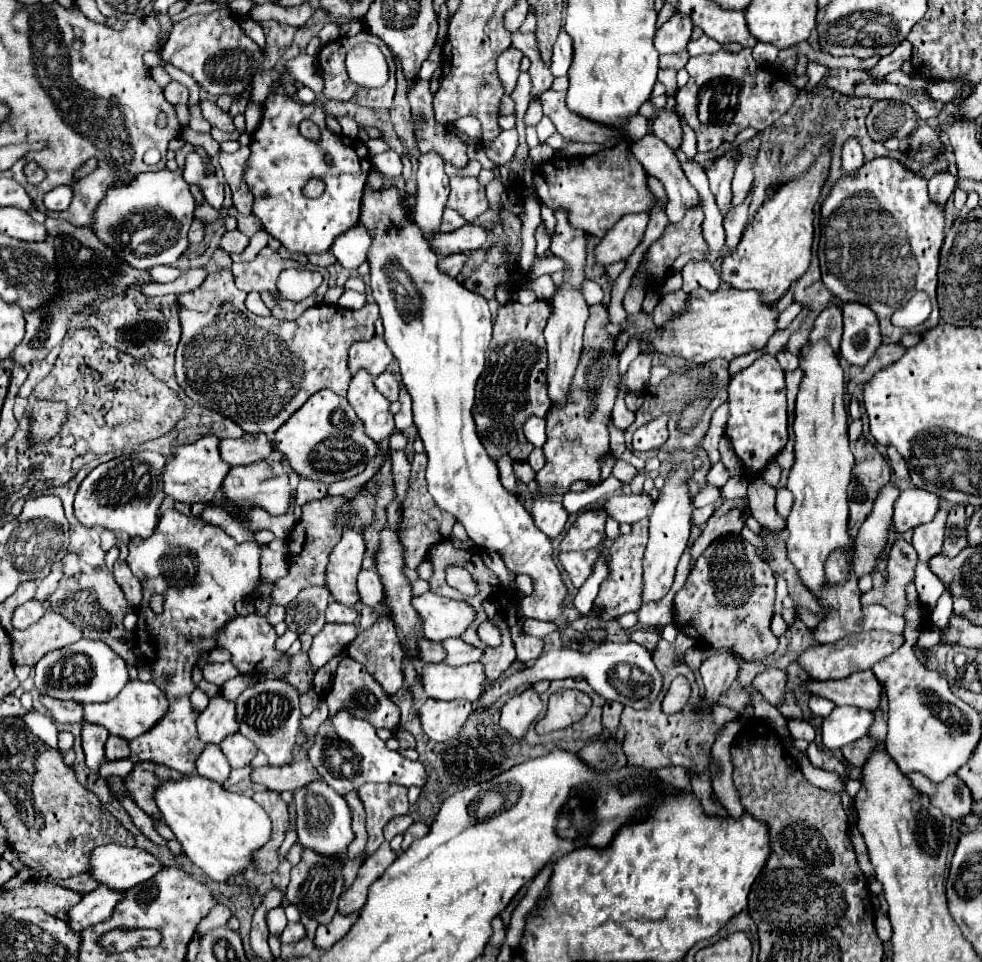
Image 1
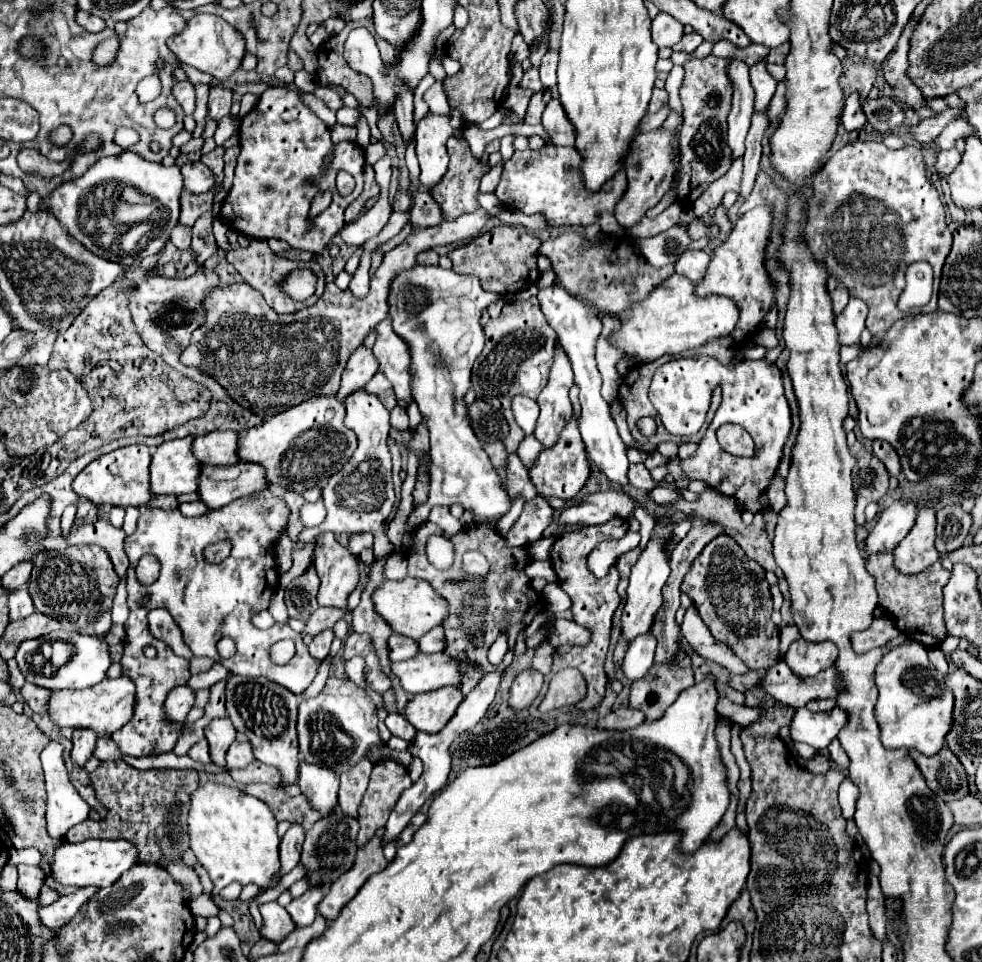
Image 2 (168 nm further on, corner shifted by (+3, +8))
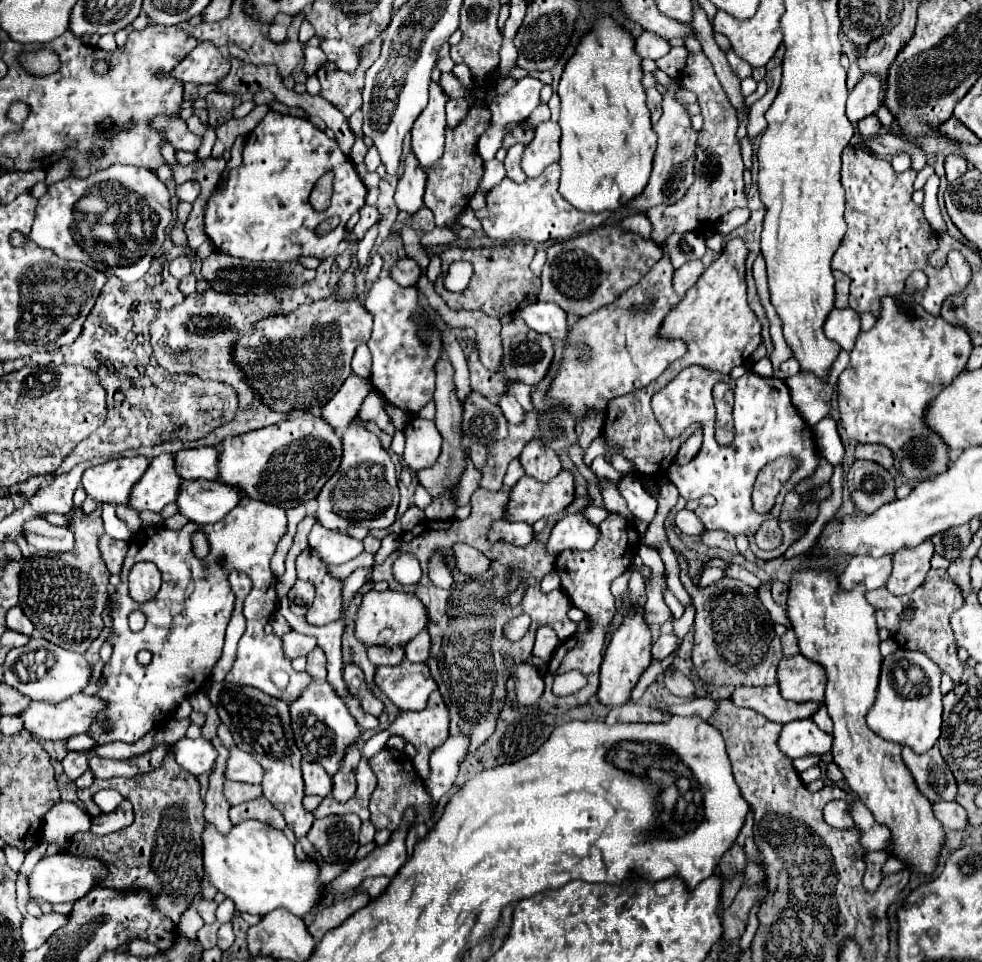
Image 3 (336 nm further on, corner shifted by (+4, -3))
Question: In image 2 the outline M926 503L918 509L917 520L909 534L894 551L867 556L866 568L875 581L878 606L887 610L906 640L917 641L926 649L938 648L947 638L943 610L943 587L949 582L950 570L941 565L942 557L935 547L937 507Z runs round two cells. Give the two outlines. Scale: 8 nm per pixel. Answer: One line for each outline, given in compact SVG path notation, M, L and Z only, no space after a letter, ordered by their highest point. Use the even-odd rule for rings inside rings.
M932 505L920 506L915 525L893 551L896 568L901 573L920 573L942 557L935 547L937 507L929 507Z
M893 551L874 553L867 556L866 560L867 571L875 581L878 606L887 610L888 616L902 631L906 640L917 641L926 649L938 648L948 636L944 622L942 590L949 582L951 571L941 564L941 560L937 560L920 573L906 575L897 570Z

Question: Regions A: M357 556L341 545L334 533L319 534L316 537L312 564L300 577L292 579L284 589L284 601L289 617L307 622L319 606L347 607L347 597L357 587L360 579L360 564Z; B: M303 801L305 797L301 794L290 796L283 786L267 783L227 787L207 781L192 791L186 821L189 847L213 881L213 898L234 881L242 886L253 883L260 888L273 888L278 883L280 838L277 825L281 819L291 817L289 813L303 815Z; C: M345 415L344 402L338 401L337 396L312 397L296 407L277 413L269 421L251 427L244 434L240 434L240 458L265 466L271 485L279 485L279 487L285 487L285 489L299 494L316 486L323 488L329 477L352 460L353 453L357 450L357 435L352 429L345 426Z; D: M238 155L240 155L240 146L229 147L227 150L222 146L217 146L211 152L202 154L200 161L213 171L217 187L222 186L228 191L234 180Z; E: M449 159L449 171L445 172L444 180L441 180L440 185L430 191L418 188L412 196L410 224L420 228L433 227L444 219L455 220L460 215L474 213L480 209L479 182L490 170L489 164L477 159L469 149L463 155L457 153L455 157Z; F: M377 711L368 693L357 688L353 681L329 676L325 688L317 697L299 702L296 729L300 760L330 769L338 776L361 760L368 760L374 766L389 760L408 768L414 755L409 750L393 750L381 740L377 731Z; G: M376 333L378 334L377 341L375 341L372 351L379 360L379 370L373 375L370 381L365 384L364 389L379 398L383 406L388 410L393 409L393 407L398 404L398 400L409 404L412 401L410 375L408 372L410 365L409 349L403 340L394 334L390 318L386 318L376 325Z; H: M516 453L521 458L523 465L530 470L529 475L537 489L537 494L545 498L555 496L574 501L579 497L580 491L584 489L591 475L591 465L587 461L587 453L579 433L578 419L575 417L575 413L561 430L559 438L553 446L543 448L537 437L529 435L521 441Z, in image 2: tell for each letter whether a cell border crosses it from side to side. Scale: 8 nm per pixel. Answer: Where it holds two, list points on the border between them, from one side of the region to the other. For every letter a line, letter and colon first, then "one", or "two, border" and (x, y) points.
A: two, border (312, 563), (319, 579), (316, 600), (320, 605)
B: two, border (243, 787), (242, 789), (245, 792), (252, 796), (257, 796), (278, 821)
C: one
D: two, border (226, 150), (223, 155), (224, 175), (221, 182), (222, 185)
E: two, border (430, 191), (429, 193), (439, 205), (444, 218)
F: one
G: two, border (378, 371), (384, 374), (392, 386), (397, 400)
H: two, border (543, 448), (536, 459), (530, 469)

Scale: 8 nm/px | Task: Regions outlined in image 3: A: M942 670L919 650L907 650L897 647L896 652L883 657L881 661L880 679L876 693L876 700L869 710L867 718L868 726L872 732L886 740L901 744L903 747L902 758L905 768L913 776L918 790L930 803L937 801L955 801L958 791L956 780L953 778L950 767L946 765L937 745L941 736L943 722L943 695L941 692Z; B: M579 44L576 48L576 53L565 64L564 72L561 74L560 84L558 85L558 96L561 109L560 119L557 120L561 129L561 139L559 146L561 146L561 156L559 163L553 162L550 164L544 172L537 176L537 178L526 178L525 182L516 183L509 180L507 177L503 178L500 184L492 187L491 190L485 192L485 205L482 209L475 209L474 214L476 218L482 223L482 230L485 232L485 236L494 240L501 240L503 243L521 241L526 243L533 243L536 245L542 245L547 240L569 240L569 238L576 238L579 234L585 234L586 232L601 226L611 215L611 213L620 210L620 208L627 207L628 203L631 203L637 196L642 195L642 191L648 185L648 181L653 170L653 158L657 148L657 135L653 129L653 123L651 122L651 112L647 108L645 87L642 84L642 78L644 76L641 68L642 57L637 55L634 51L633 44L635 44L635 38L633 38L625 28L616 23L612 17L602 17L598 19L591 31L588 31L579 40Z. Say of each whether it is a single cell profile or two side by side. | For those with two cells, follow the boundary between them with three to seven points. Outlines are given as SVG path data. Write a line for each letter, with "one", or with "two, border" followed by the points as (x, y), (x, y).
A: two, border (936, 744), (927, 751), (922, 752), (916, 752), (907, 745), (902, 746)
B: two, border (559, 163), (558, 191), (567, 201), (577, 210), (585, 212), (607, 210), (611, 212)

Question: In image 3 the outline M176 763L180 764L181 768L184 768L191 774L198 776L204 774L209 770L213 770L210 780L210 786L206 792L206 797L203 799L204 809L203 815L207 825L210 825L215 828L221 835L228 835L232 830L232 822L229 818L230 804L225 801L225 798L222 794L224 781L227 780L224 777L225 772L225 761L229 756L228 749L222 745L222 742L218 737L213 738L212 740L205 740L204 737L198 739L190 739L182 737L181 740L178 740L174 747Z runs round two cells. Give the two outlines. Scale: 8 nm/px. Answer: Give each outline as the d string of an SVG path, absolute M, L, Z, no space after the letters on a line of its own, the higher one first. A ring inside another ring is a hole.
M182 737L172 748L176 763L195 776L213 770L218 759L218 751L212 741L204 737L195 740Z
M218 737L213 738L212 745L218 751L218 759L216 759L215 766L210 780L210 786L206 792L206 797L203 799L204 809L203 815L207 825L215 828L221 835L228 835L232 830L232 822L229 818L230 804L225 801L222 794L224 781L225 761L229 756L228 749L222 745Z

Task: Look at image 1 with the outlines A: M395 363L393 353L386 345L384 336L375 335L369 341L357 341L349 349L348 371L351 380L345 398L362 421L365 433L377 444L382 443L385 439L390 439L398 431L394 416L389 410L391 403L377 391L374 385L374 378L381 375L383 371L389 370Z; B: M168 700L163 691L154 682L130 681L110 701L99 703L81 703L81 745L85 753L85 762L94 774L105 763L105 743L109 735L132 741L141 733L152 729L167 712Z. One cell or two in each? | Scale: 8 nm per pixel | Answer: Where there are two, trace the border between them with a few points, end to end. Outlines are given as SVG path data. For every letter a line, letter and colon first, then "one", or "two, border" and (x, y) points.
A: two, border (353, 378), (353, 375), (360, 369), (365, 370), (373, 378)
B: two, border (82, 723), (84, 721), (100, 724), (109, 734)

